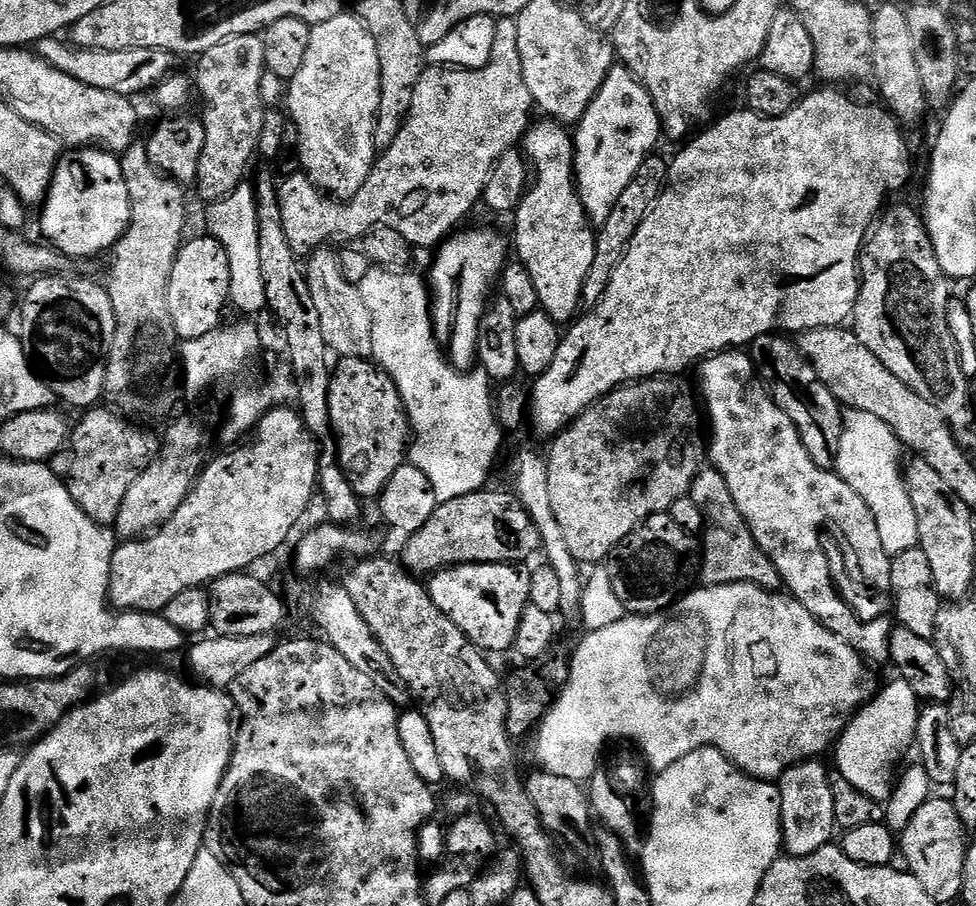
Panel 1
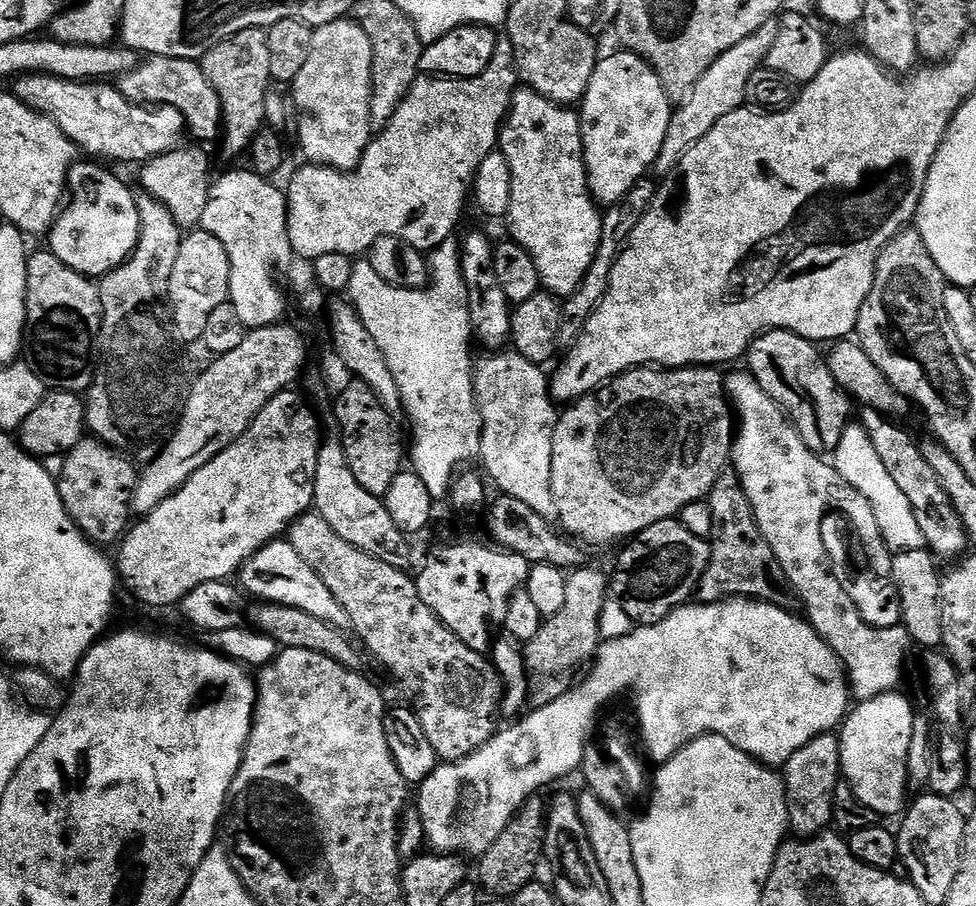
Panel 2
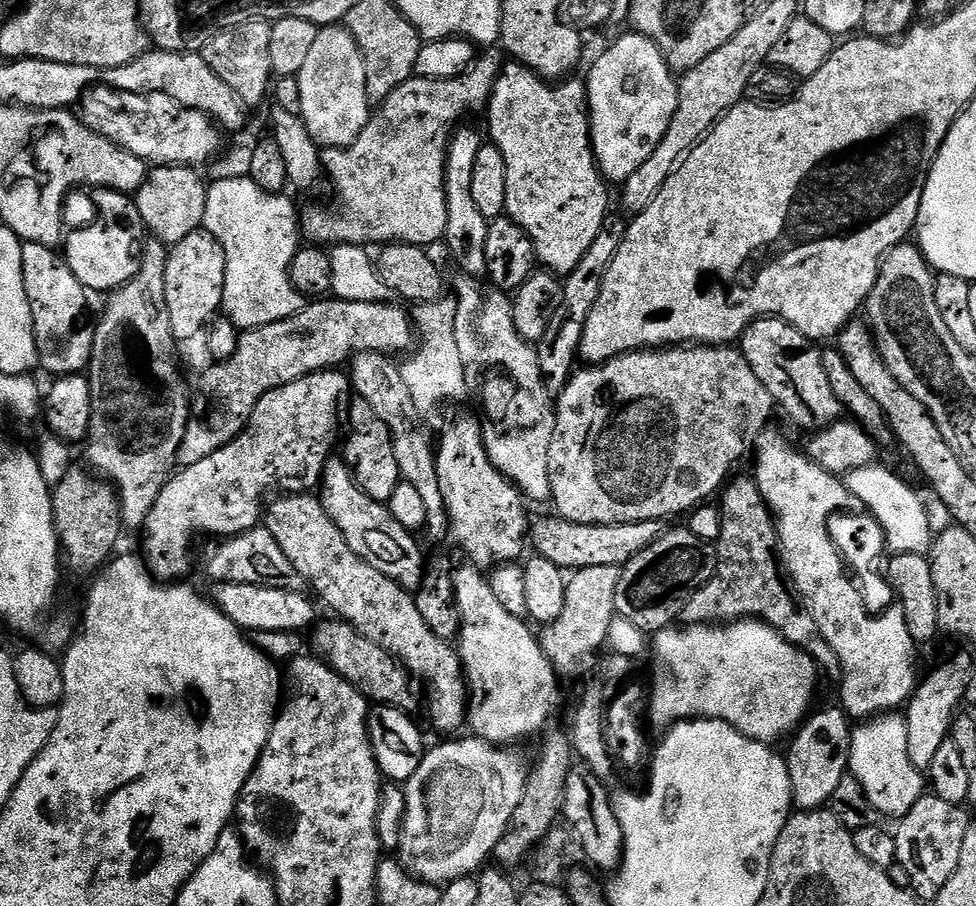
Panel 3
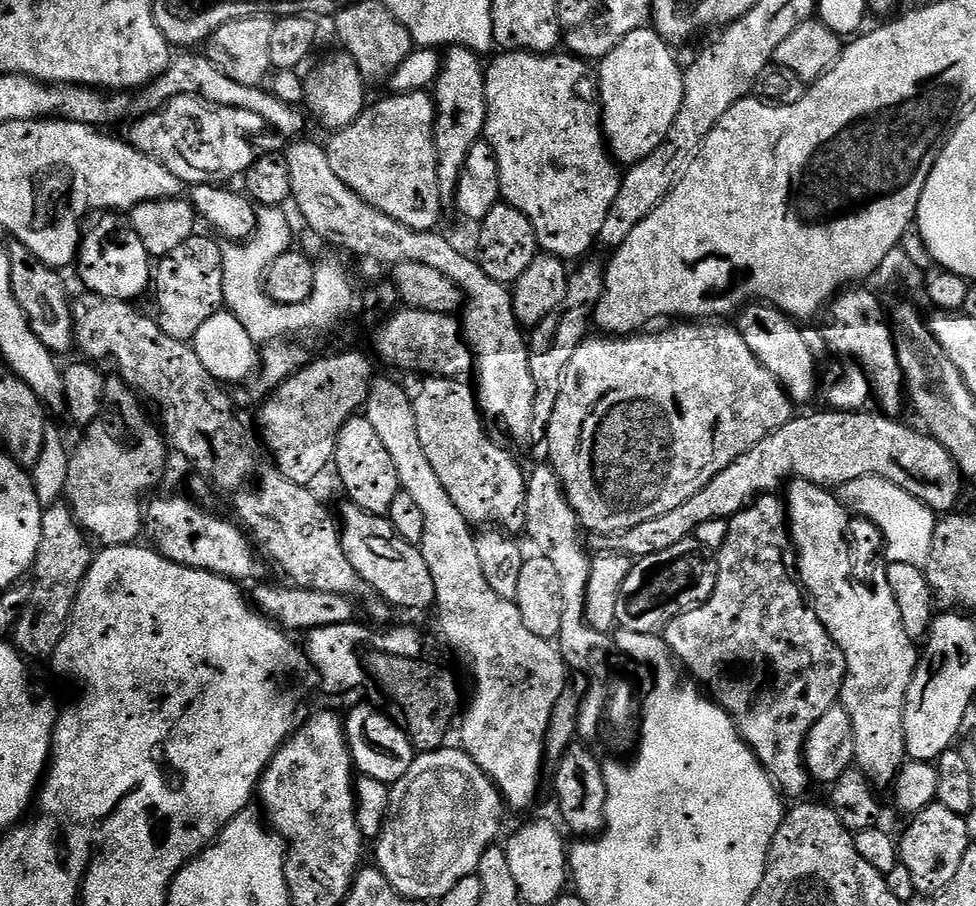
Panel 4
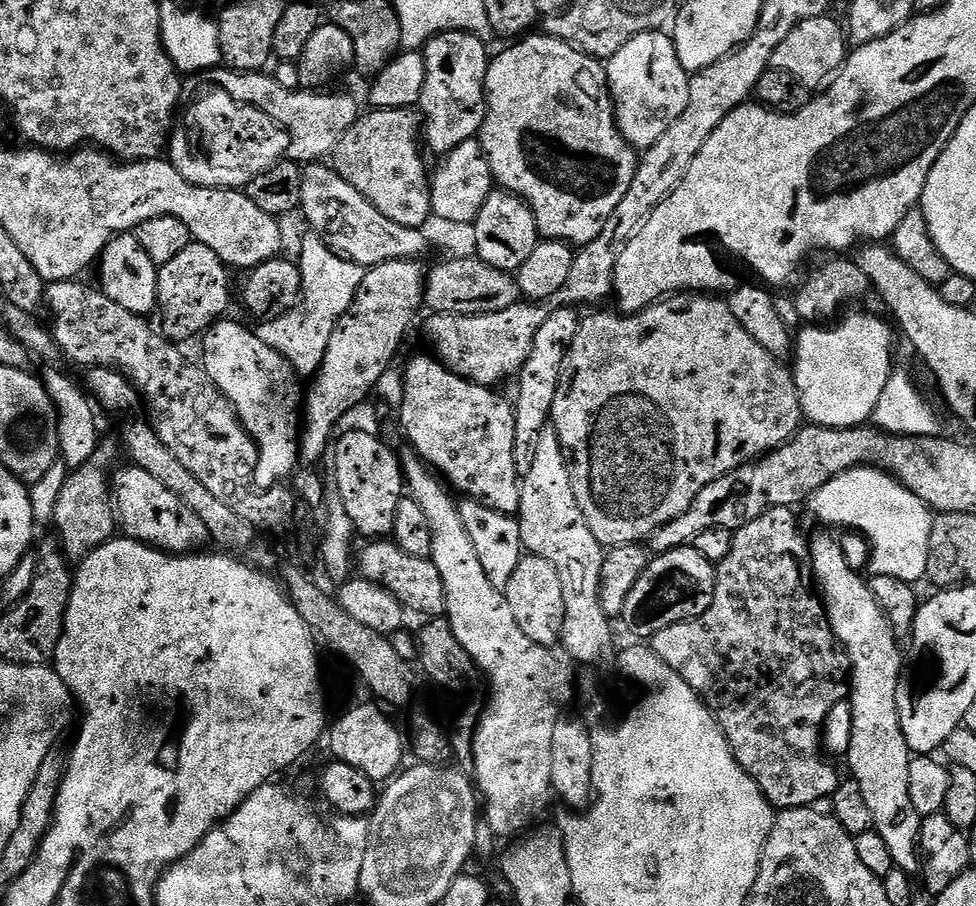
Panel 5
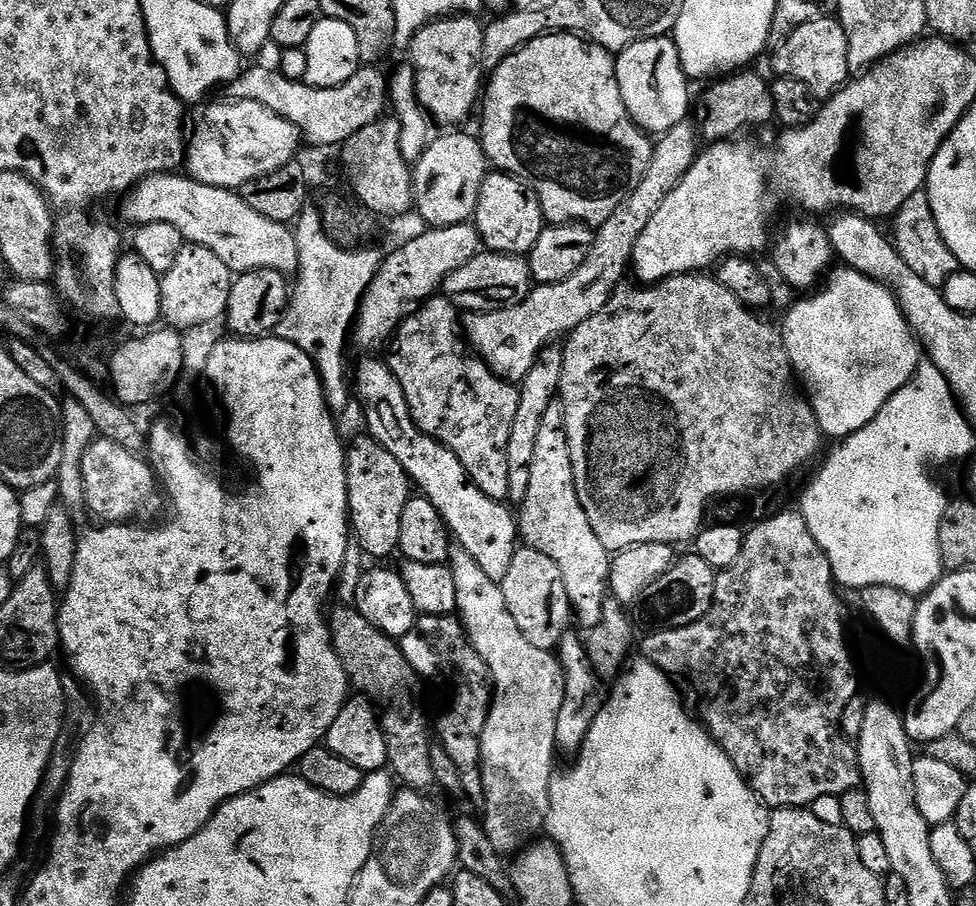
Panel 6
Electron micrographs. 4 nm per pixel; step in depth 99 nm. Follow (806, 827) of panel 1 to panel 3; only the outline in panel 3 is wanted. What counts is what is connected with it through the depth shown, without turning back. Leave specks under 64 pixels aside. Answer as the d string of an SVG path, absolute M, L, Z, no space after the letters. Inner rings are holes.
M835 707L824 708L821 712L813 711L791 737L792 745L786 751L792 803L802 812L823 809L831 801L838 782L842 782L849 771L848 752L852 748L852 728L843 707Z

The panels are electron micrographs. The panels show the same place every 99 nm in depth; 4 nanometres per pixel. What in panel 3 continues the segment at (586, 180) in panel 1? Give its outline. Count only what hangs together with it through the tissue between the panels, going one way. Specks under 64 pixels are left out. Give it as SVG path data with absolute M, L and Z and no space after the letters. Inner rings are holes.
M629 31L629 36L620 36L596 61L586 75L588 89L588 125L592 139L592 153L596 159L596 166L604 175L605 181L612 186L623 186L634 170L642 167L642 162L658 150L658 142L666 134L670 126L670 118L674 118L674 110L678 110L678 94L680 85L664 56L650 38L639 32Z

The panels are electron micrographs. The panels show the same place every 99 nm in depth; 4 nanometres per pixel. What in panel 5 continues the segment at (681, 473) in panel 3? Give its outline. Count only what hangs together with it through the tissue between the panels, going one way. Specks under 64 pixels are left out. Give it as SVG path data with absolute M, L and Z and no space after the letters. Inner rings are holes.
M677 294L662 300L657 300L650 307L645 308L642 312L633 312L631 314L621 314L619 311L613 312L596 312L593 316L585 315L580 321L580 329L574 338L574 342L570 346L570 350L566 354L566 362L564 369L560 375L558 382L558 394L554 394L554 406L552 407L552 419L550 424L556 428L557 436L561 440L561 450L567 460L570 484L574 490L574 498L577 499L578 506L581 508L582 514L585 515L586 524L593 531L594 537L605 549L617 548L623 544L640 544L647 541L662 526L666 526L666 522L674 522L674 518L682 518L682 514L686 514L686 510L690 510L690 502L694 502L694 498L698 498L698 494L702 490L702 486L710 486L710 482L714 482L718 478L722 478L728 472L732 472L735 468L741 468L743 464L749 463L769 452L774 448L787 443L792 439L802 427L804 420L804 412L800 409L800 395L796 389L795 375L781 362L774 354L766 351L762 345L750 334L750 330L746 330L746 326L742 326L742 322L738 322L738 318L734 318L734 310L730 310L727 299L721 298L716 294Z

